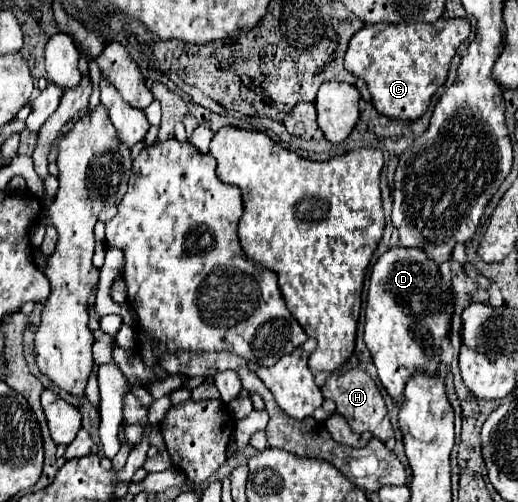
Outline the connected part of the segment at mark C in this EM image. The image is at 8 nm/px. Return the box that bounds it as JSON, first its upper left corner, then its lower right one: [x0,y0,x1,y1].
[345,19,469,121]

